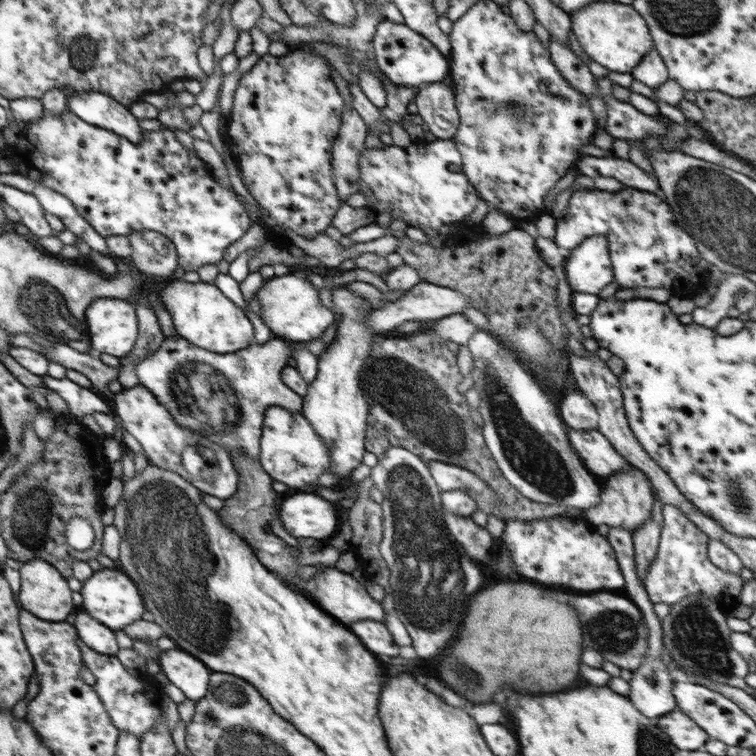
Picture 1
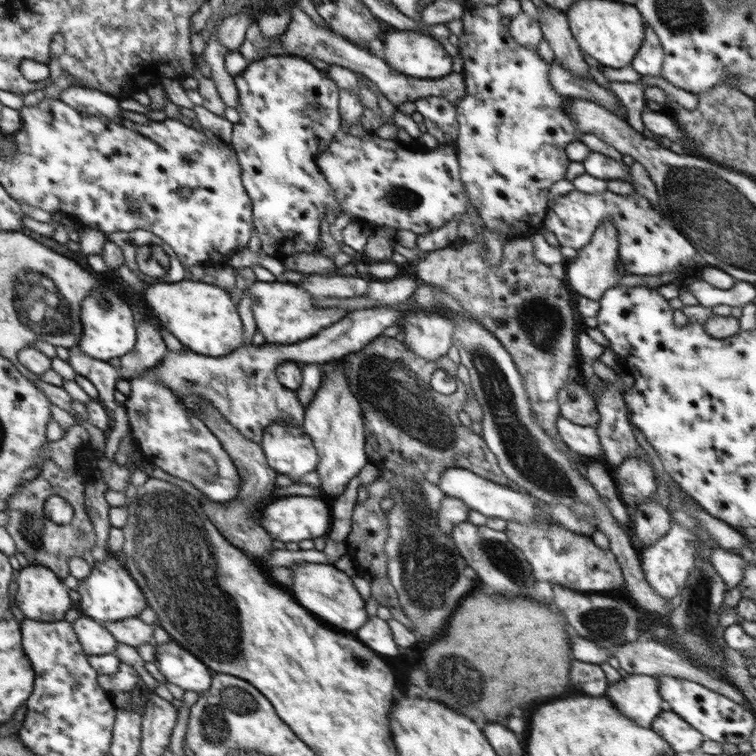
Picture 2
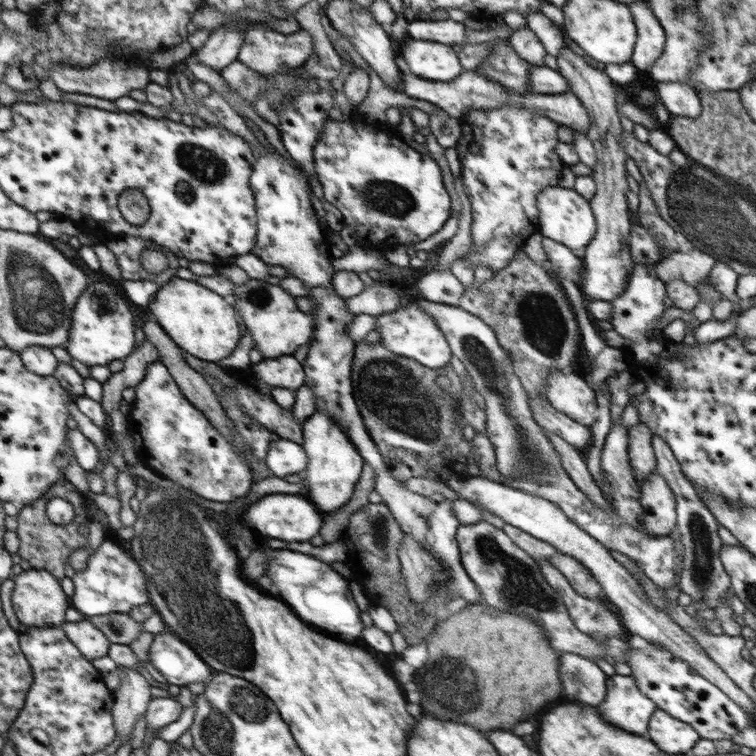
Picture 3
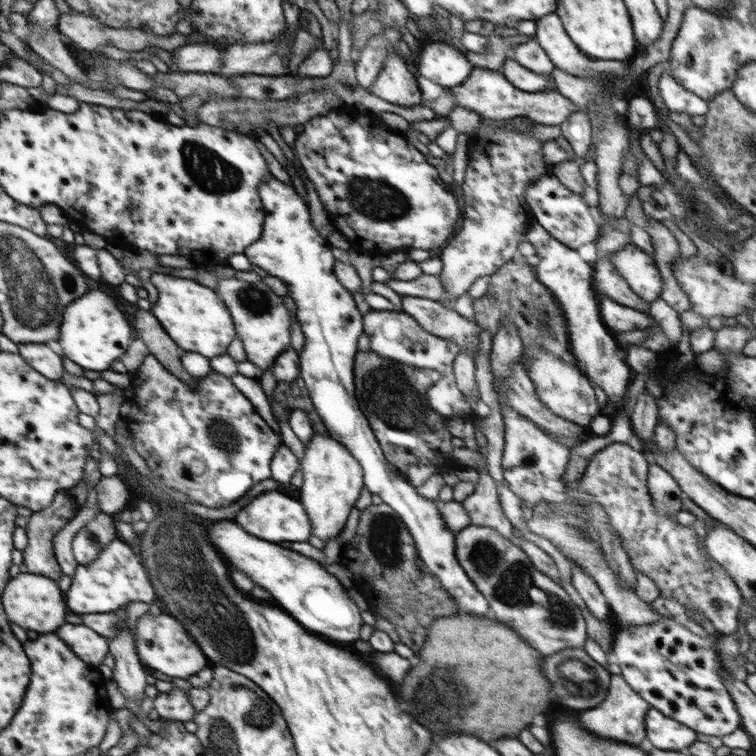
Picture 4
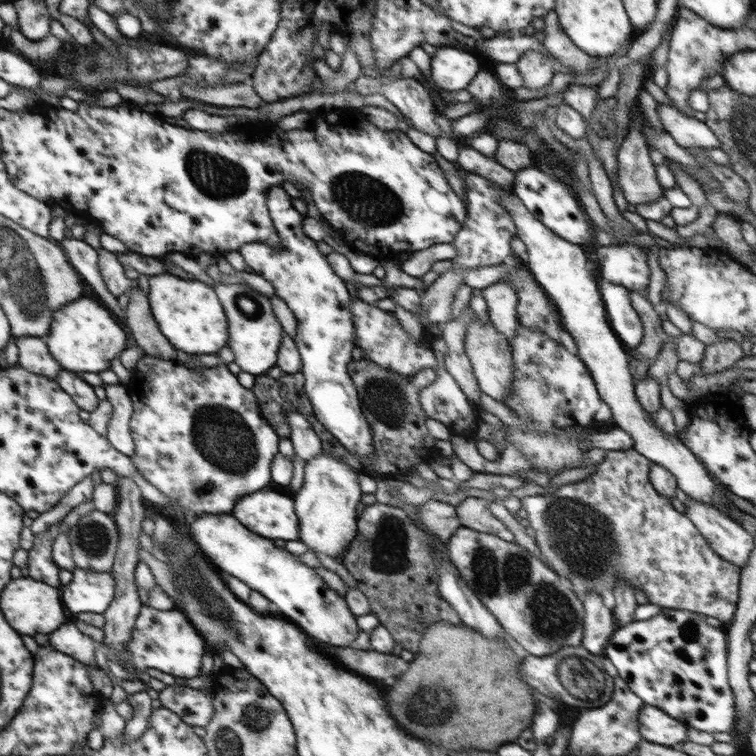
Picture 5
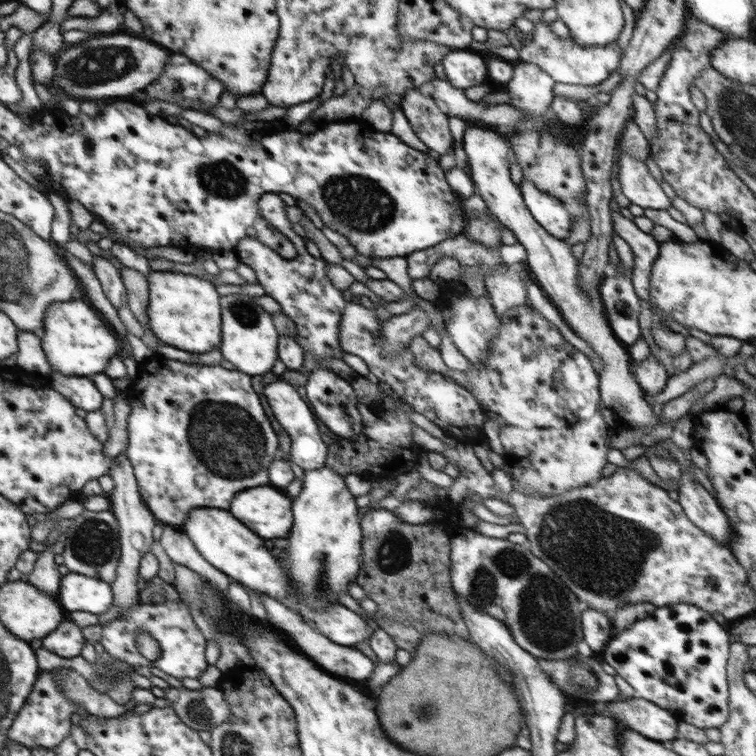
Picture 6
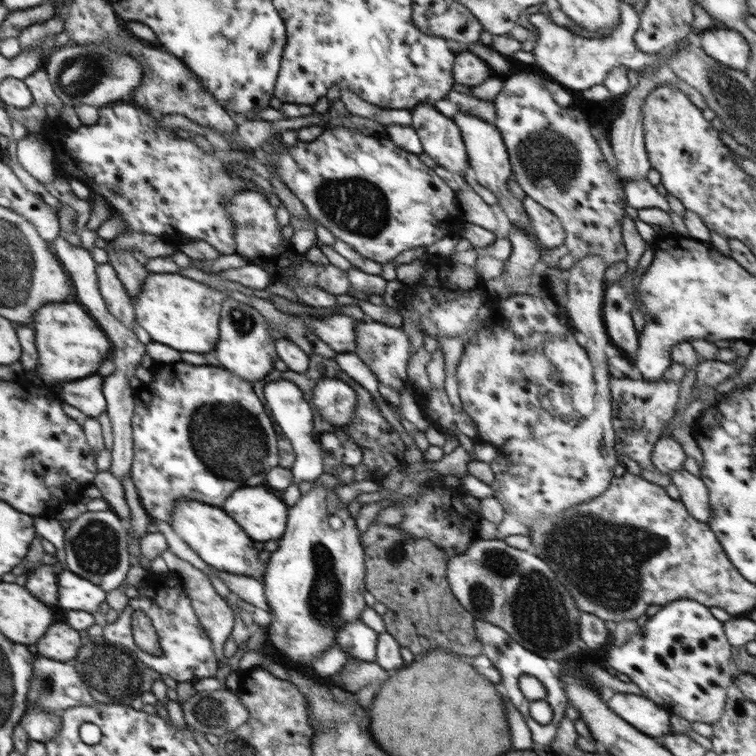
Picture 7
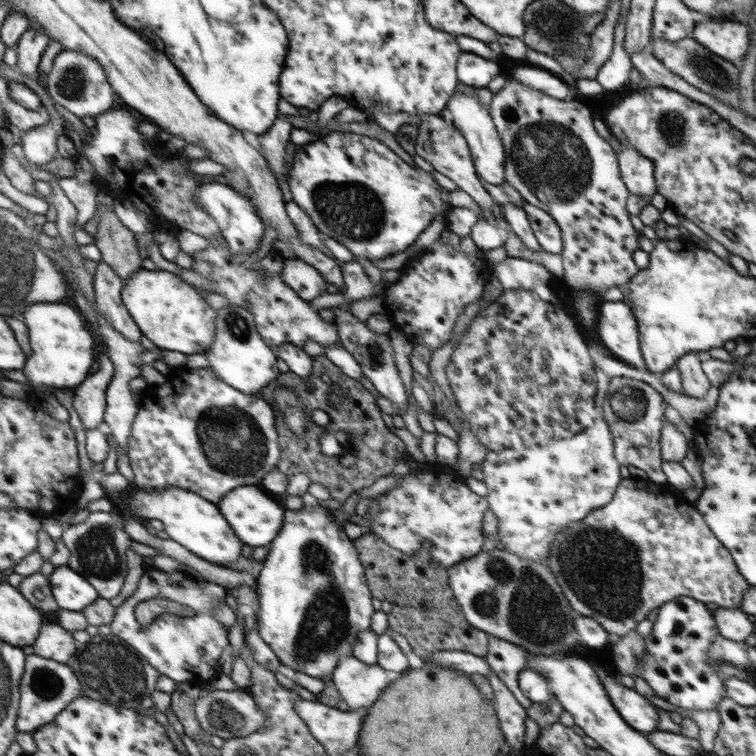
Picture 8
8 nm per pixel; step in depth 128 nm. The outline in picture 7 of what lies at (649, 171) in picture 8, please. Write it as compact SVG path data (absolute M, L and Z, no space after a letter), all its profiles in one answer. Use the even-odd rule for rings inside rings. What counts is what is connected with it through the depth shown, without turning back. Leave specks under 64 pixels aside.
M667 64L658 68L653 76L638 76L638 84L630 88L624 97L622 114L615 118L610 124L608 139L614 151L614 158L618 163L618 171L620 171L620 179L622 181L632 181L632 179L646 179L648 172L651 170L651 162L648 159L645 143L644 129L642 122L641 108L645 98L653 91L660 83L671 83L680 91L686 93L686 96L702 110L708 107L706 99L690 84L686 84L684 80L674 74L672 68Z

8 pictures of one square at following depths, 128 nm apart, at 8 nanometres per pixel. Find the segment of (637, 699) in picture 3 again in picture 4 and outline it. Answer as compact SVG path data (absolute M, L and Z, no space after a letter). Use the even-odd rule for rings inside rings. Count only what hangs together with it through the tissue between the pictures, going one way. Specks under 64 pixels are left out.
M611 675L610 677L611 681L606 699L603 700L600 706L596 706L592 710L584 710L580 714L578 719L582 724L581 728L586 728L590 734L600 736L600 738L626 742L626 744L638 744L638 742L642 742L642 740L647 738L645 716L651 708L650 704L632 691L624 677L621 675Z

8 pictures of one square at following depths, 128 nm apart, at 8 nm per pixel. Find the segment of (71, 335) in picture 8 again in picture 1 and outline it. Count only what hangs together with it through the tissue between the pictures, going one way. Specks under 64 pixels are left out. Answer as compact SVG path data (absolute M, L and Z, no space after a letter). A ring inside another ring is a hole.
M102 298L86 310L91 347L102 353L123 357L138 338L137 314L128 301Z

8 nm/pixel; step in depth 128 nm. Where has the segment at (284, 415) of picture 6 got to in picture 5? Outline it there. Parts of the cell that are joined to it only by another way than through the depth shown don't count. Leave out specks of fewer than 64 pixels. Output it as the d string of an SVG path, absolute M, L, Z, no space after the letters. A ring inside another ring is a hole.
M297 404L296 409L292 407L287 410L287 421L290 426L290 439L293 444L293 449L295 454L300 456L300 458L308 461L310 458L314 458L318 456L322 451L322 443L320 443L320 438L316 436L316 432L314 432L312 425L310 422L298 411Z

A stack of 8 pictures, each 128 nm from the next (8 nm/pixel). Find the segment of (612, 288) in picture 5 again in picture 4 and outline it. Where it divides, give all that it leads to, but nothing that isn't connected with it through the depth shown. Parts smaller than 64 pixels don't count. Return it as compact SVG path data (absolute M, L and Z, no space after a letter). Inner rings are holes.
M599 296L598 300L602 320L615 335L618 332L650 328L655 324L655 319L651 315L618 304L608 296Z

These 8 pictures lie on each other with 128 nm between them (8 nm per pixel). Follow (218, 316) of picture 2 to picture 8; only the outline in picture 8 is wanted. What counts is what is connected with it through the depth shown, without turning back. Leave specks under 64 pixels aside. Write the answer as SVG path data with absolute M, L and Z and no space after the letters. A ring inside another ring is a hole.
M140 269L130 275L122 290L122 301L130 316L142 330L142 334L152 340L158 348L176 350L182 354L196 354L206 350L214 340L214 318L217 310L206 303L205 294L194 290L177 274L162 269Z

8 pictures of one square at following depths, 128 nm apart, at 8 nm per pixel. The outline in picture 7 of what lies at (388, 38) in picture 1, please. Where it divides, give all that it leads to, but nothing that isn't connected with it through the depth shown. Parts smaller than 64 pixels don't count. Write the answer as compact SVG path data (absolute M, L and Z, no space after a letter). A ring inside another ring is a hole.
M468 50L458 53L453 66L453 75L457 84L474 87L494 76L494 71L478 55Z

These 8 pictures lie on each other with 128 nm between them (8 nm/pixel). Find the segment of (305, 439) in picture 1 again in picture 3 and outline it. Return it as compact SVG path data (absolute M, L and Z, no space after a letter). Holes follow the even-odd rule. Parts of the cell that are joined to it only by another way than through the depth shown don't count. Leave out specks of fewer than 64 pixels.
M279 438L270 443L266 466L272 477L284 478L288 474L302 474L308 464L304 447L296 441Z

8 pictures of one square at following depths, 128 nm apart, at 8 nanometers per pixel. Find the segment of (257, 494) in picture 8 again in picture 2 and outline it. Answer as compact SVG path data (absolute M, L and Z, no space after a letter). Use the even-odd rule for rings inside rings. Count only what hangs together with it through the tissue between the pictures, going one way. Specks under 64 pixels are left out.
M290 495L280 500L270 500L260 514L259 523L266 529L273 540L282 542L297 542L301 540L313 540L320 536L328 535L331 527L330 503L319 496Z

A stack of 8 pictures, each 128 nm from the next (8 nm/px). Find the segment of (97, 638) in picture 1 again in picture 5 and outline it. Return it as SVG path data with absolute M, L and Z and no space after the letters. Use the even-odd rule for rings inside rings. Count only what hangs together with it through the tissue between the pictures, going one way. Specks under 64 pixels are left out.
M72 621L70 624L61 624L53 634L49 635L48 641L58 652L64 652L67 656L74 657L83 664L90 664L90 667L98 667L94 660L96 642L82 634Z

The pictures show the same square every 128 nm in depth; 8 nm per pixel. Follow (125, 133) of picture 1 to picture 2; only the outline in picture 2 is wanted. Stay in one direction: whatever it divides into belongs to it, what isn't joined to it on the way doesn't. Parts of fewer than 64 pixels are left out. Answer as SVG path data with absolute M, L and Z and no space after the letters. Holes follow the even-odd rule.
M74 84L63 90L59 94L59 99L90 116L105 116L110 120L122 117L122 108L118 104L118 99L98 89Z

